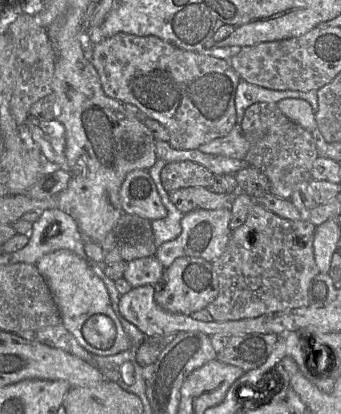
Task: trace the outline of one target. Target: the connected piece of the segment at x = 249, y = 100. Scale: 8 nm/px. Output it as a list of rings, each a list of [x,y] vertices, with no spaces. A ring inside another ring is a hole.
[[[243,79],[239,81],[235,95],[236,123],[241,124],[246,109],[258,102],[278,103],[284,99],[297,99],[298,97],[311,99],[311,106],[314,113],[318,110],[317,90],[309,92],[301,91],[278,91],[251,84]]]

